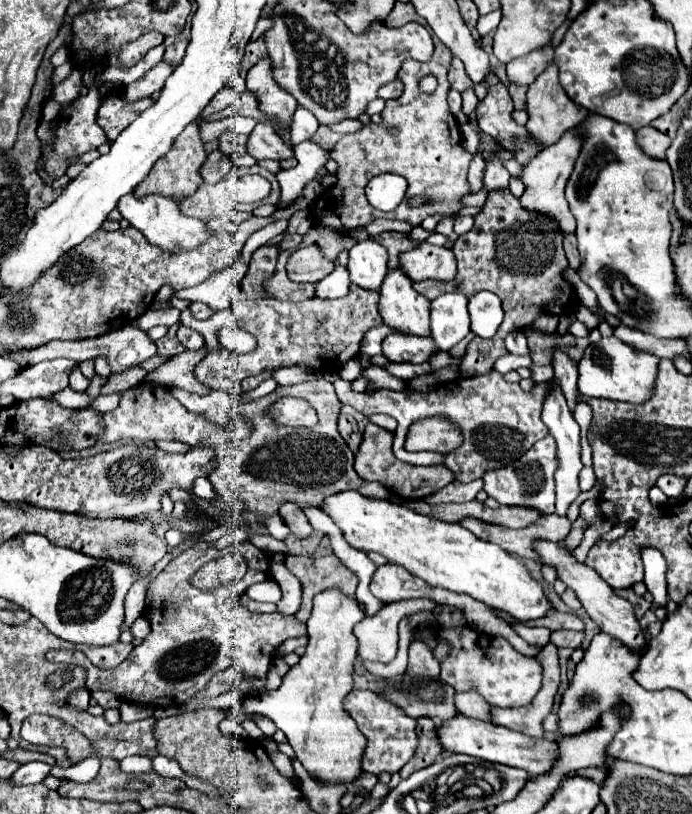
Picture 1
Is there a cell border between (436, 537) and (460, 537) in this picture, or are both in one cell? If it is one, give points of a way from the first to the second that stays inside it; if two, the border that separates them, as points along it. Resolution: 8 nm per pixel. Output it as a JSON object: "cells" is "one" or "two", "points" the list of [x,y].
{"cells":"one","points":[[448,536]]}

